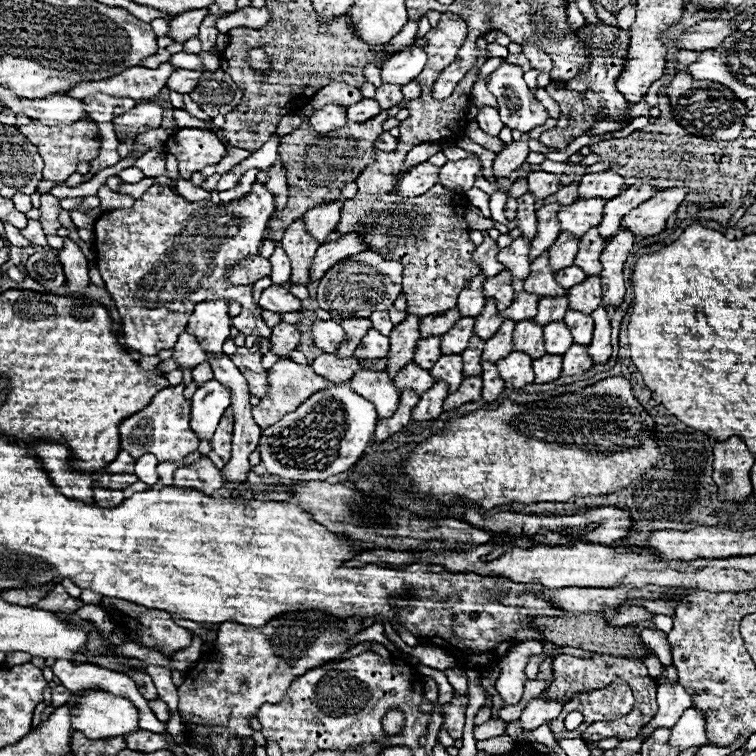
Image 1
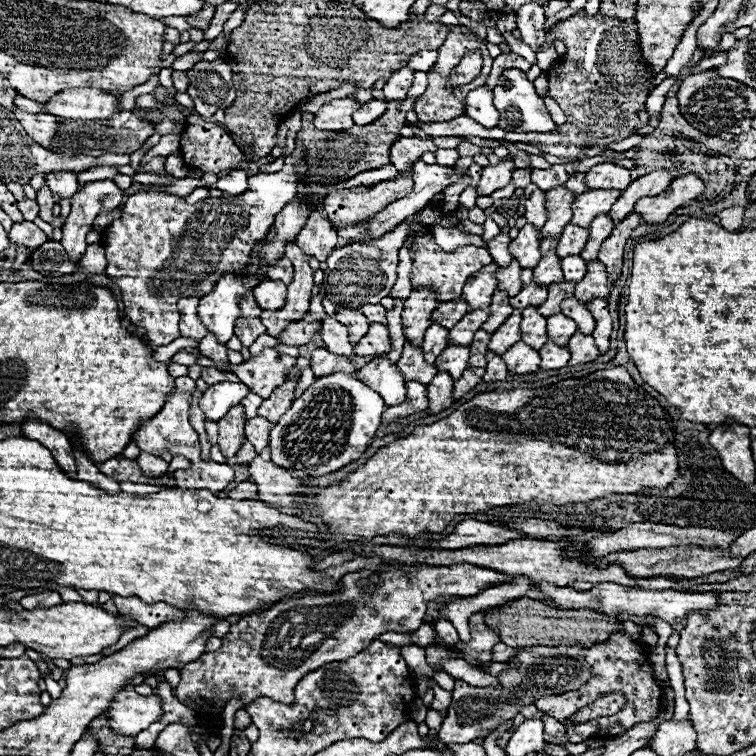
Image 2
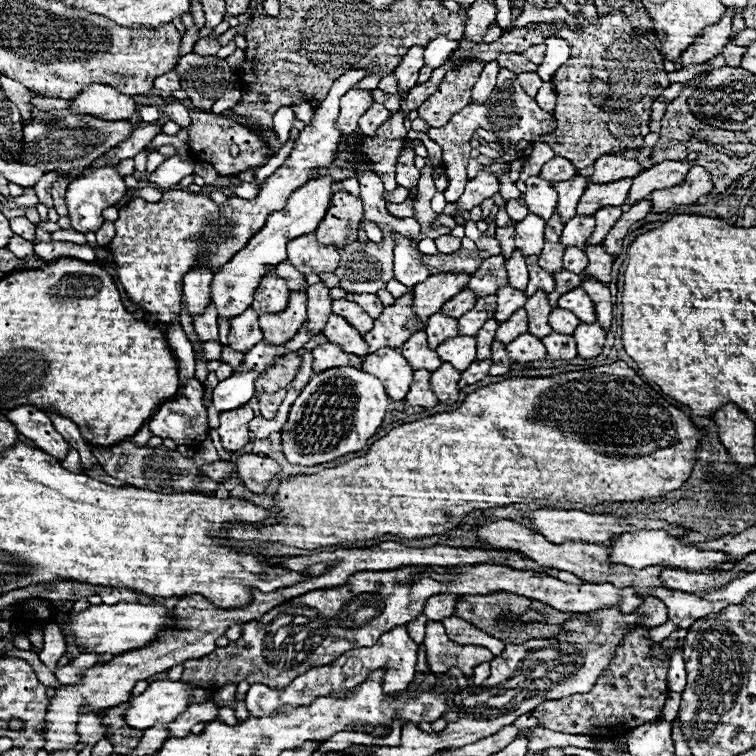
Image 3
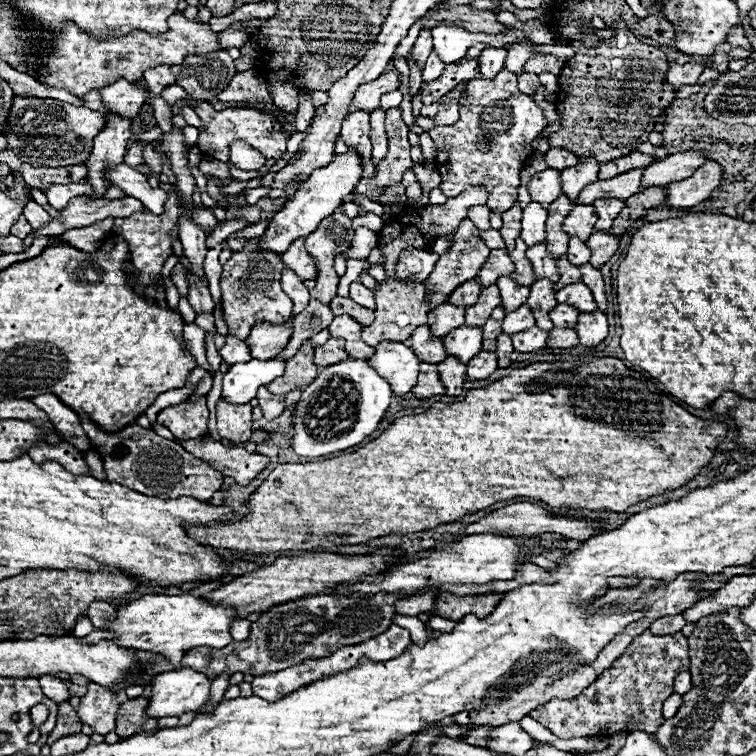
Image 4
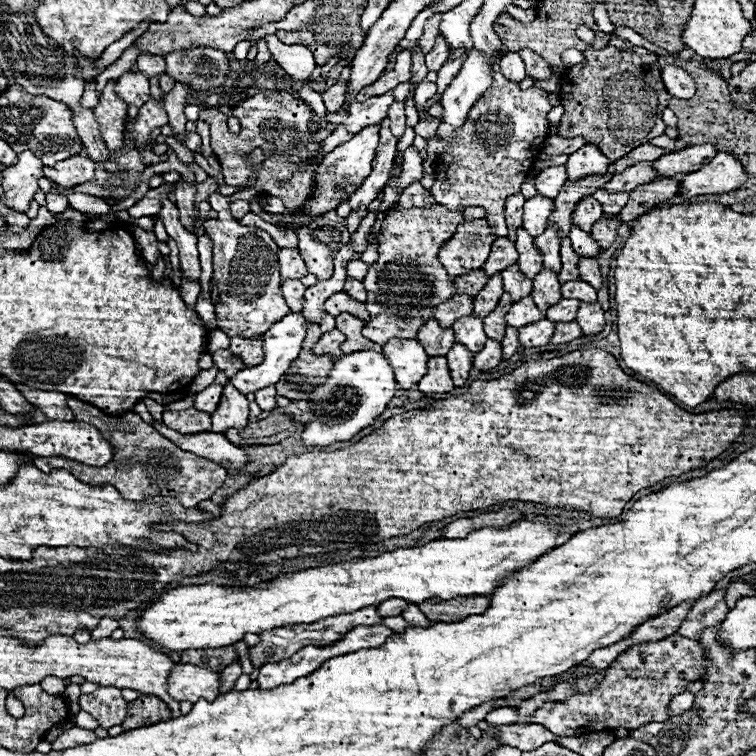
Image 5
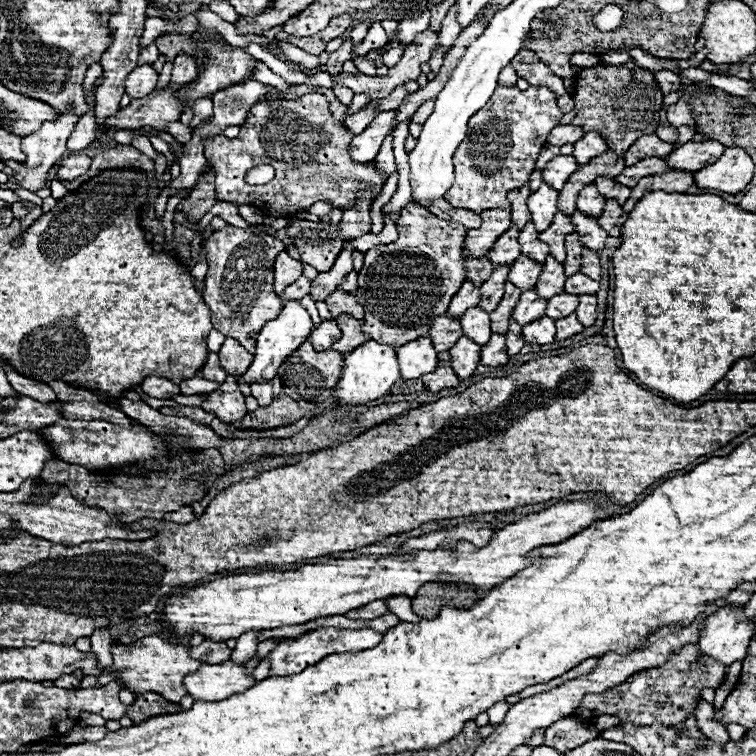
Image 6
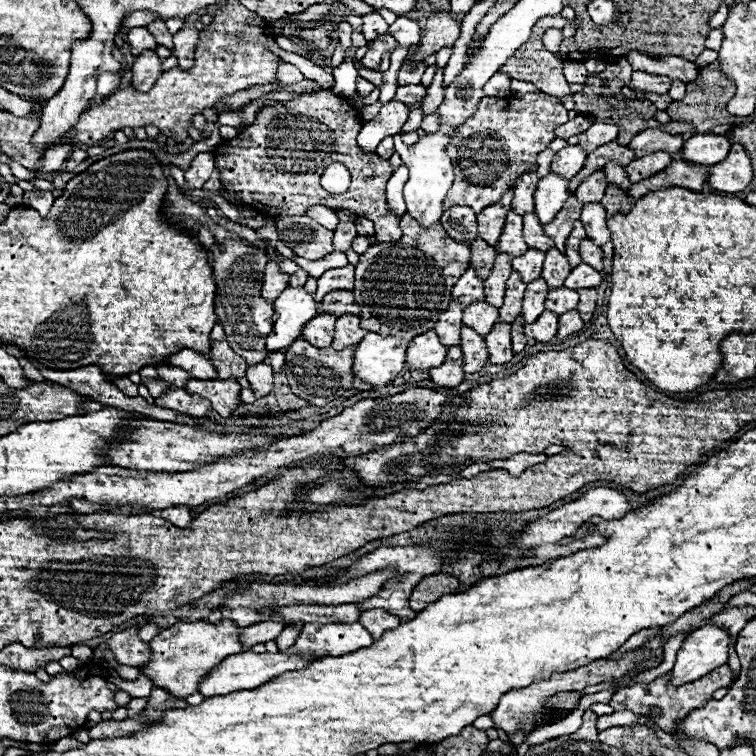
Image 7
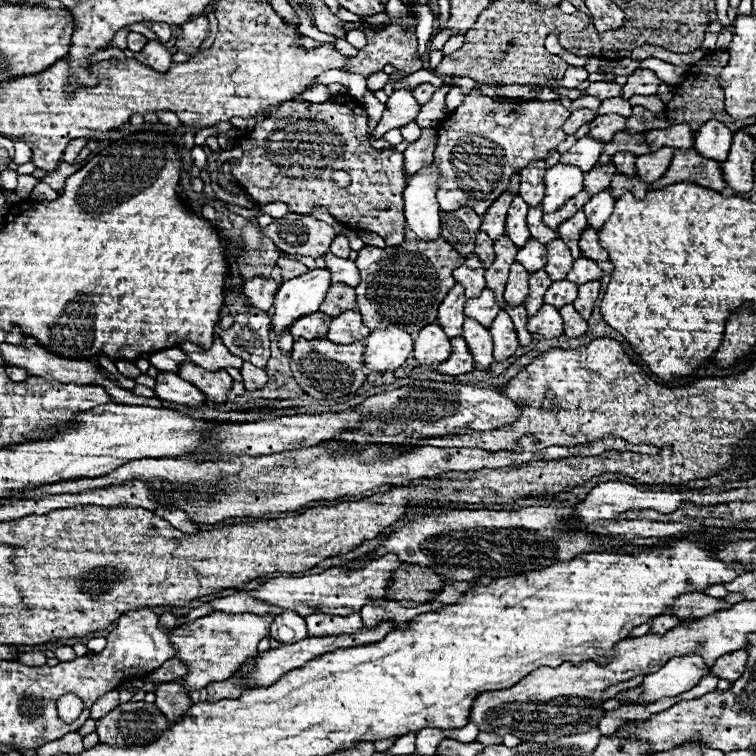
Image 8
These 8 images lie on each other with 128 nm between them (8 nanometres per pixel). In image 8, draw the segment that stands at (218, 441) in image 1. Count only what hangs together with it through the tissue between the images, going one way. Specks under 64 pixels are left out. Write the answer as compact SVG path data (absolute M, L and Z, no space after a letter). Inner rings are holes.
M182 364L178 370L178 376L182 380L194 384L198 390L206 394L208 400L216 404L224 404L228 392L232 390L232 378L222 370L222 372L208 372L196 364Z

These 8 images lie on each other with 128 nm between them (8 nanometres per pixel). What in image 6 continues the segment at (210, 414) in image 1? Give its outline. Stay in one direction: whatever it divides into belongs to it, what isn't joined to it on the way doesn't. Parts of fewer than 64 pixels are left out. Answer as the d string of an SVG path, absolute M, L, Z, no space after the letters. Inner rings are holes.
M286 300L286 302L284 302L284 308L282 308L282 312L280 312L280 316L278 316L276 320L270 320L270 322L260 330L260 334L258 334L258 338L256 338L256 356L254 356L254 362L252 362L252 366L246 370L246 374L236 376L236 382L238 382L238 384L270 382L270 380L276 376L280 364L282 364L288 356L292 356L292 354L300 348L300 344L310 336L312 328L314 328L314 326L312 326L310 314L302 308L302 304L300 304L300 302L294 302L294 300Z

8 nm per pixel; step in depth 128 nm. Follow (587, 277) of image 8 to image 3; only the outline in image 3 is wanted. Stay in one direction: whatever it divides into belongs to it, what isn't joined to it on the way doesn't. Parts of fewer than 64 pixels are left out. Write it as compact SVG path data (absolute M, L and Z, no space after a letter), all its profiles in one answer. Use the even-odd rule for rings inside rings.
M574 288L568 294L560 296L558 308L566 308L578 316L580 322L584 324L594 324L596 322L596 312L594 312L594 302L586 296L582 288Z

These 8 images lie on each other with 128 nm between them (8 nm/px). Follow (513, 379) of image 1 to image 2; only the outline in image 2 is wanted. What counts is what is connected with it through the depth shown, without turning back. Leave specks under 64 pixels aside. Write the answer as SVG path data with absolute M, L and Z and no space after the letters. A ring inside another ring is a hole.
M516 342L510 350L506 350L502 354L502 360L512 374L532 374L540 368L538 352L534 348L528 348L528 344L524 342Z

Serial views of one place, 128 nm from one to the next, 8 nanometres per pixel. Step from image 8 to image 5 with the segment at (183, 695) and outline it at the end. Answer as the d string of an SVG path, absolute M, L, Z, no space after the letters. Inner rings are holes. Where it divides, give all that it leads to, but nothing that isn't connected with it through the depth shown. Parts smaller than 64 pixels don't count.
M140 696L134 702L128 702L128 712L122 722L124 730L134 730L142 726L150 726L156 722L166 722L170 718L168 706L156 696Z

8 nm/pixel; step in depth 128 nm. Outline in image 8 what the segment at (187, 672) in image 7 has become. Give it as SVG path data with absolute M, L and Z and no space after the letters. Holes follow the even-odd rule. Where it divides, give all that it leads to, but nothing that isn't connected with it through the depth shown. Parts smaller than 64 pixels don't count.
M214 612L210 616L176 626L170 634L170 644L176 650L174 658L178 658L188 670L188 674L180 678L182 686L190 692L206 688L210 682L228 680L244 660L258 656L256 646L262 638L268 638L268 628L272 620L274 616Z

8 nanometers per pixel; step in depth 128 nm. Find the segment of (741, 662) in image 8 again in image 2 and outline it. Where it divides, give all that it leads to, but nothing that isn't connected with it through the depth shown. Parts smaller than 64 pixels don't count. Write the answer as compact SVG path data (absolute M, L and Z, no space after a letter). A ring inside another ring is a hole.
M616 634L604 644L586 648L582 654L586 656L586 662L592 666L590 680L584 686L580 686L576 692L564 692L564 694L556 694L556 696L540 696L534 702L536 708L540 708L542 712L546 712L548 716L556 718L558 722L562 722L566 726L566 734L568 734L570 742L584 742L588 738L594 738L594 720L590 720L586 724L576 724L570 728L566 724L566 718L570 718L570 714L574 714L580 708L584 708L586 704L590 704L590 700L596 700L596 696L604 696L606 692L612 692L612 690L622 690L624 696L628 698L628 704L622 712L598 720L598 728L604 732L604 736L620 736L626 730L630 730L632 726L636 726L640 722L650 722L650 720L654 720L654 716L658 716L660 702L662 702L662 688L654 680L654 672L652 672L650 662L646 660L646 652L642 652L642 650L638 652L636 644L630 642L628 634Z

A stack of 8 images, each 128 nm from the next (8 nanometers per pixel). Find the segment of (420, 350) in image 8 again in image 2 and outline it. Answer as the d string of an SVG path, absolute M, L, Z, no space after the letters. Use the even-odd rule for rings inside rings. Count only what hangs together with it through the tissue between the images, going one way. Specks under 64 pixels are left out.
M376 358L360 368L356 378L378 392L386 406L396 406L406 398L406 380L398 372L398 366L390 364L386 358Z

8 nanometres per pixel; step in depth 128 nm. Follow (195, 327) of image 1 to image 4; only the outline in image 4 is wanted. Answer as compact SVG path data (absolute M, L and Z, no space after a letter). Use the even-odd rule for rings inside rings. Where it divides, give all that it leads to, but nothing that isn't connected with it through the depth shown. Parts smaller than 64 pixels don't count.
M348 150L346 154L336 156L328 166L314 170L312 176L298 186L296 194L286 200L284 208L278 214L274 214L274 218L268 222L266 232L260 236L258 248L260 250L268 248L270 252L274 252L278 256L284 254L294 238L304 238L310 232L314 232L318 228L318 224L344 202L344 198L354 190L354 186L358 184L360 178L362 178L360 158L354 150Z

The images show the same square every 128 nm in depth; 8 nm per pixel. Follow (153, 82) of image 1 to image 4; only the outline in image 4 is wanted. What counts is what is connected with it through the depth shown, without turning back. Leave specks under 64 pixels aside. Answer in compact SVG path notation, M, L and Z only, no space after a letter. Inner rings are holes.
M226 28L220 36L218 36L218 44L220 44L220 48L230 48L230 46L242 46L246 40L250 38L250 34L246 34L246 32L238 32L238 30L234 30L234 28Z

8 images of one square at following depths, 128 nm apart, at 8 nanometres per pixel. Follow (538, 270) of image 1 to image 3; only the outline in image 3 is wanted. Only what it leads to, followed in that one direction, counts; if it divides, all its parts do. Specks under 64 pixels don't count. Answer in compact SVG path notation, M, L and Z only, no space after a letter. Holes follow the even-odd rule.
M554 214L548 224L546 224L546 244L544 250L538 258L538 264L542 266L542 270L550 272L550 274L558 274L562 270L562 244L560 244L560 234L562 234L562 222L560 218Z

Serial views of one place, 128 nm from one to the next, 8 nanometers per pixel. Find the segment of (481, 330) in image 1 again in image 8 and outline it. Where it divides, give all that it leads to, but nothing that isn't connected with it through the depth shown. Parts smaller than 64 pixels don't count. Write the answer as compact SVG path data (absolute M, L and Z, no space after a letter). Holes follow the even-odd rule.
M528 240L524 248L518 250L516 262L526 268L526 272L538 272L546 264L546 246L538 244L536 240Z

